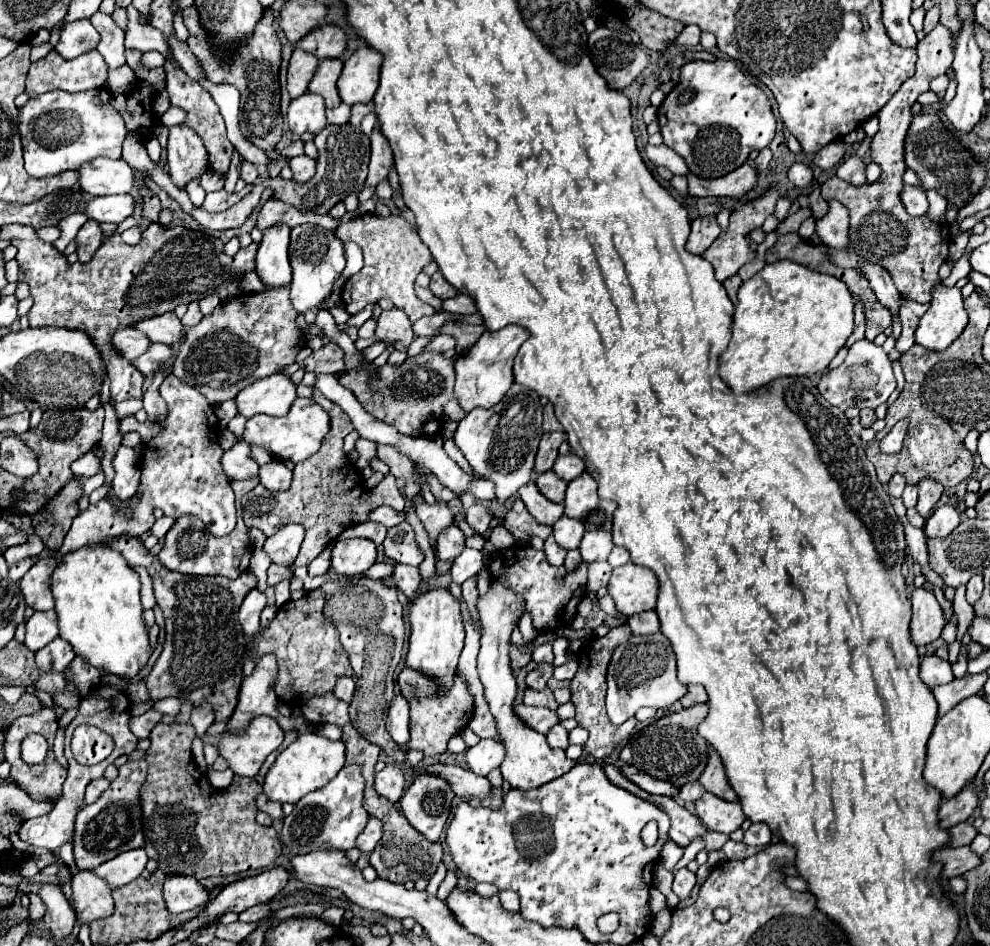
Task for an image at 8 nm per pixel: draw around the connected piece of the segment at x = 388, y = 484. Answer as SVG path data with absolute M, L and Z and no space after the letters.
M315 390L313 400L323 406L331 416L331 432L325 436L323 446L311 458L295 464L293 482L285 492L267 490L263 484L257 484L251 492L241 498L243 520L249 528L259 528L265 536L273 536L283 524L297 522L305 526L305 540L295 560L295 566L309 566L327 546L331 546L339 534L355 524L363 524L369 520L371 510L379 506L391 506L395 510L405 508L405 498L401 496L395 478L389 474L385 480L369 490L363 482L359 482L359 472L351 466L349 456L343 452L343 440L349 432L353 432L353 424L343 408L331 400L327 400L319 390Z

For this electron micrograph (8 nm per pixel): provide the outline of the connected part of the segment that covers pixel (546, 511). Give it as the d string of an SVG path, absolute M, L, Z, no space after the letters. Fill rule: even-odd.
M529 482L527 486L523 486L519 490L519 498L525 502L529 514L539 522L539 524L547 524L553 526L557 522L559 516L563 516L563 504L555 504L551 500L547 500L535 486L535 482Z

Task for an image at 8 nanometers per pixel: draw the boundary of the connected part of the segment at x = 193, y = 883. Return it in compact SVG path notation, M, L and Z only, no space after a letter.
M167 876L163 884L163 898L169 912L181 914L185 910L205 906L205 902L209 900L209 892L197 878Z

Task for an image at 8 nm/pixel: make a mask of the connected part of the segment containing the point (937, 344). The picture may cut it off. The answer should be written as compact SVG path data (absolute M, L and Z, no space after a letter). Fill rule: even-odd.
M937 286L933 290L931 308L919 320L915 340L927 350L947 350L951 342L965 330L967 312L959 288Z

